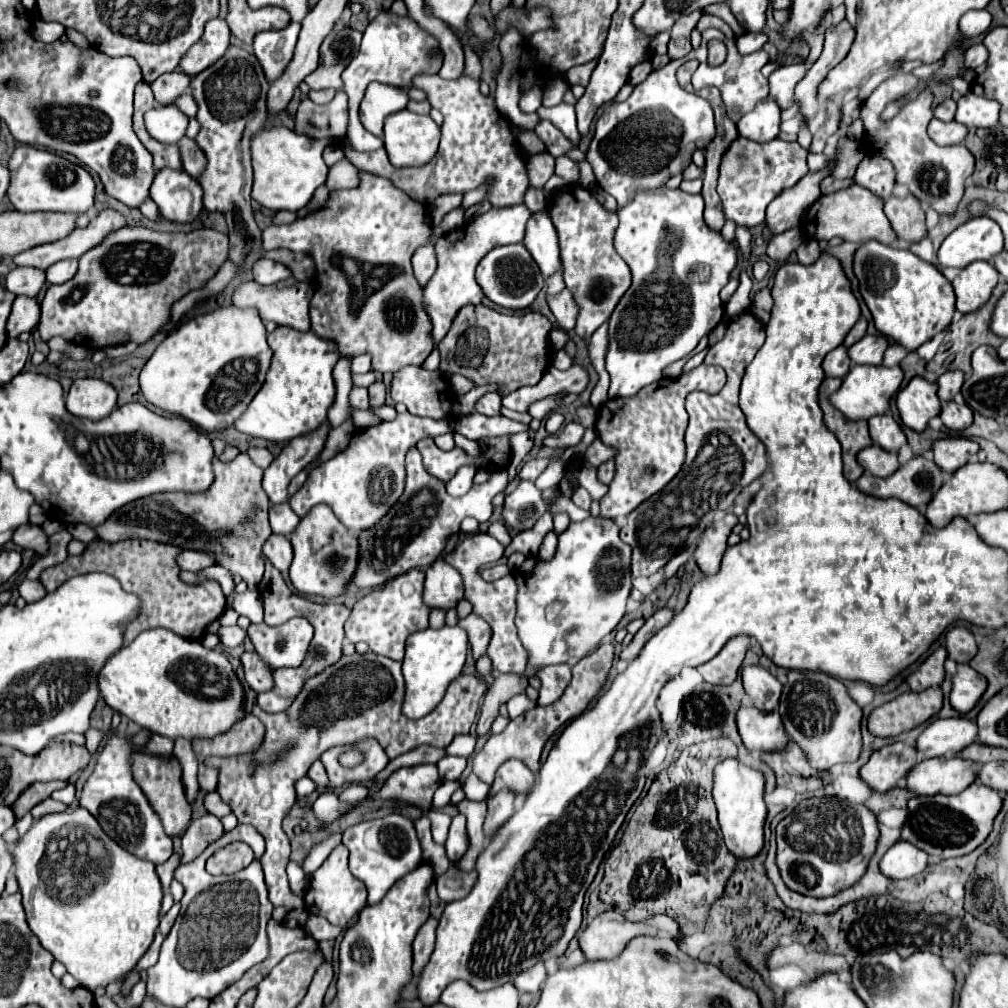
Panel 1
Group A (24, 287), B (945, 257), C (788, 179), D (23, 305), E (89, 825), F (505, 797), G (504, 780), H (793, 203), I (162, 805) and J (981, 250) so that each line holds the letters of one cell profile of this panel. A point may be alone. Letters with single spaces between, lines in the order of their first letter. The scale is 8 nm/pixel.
A
B J
C
D
E
F
G
H
I

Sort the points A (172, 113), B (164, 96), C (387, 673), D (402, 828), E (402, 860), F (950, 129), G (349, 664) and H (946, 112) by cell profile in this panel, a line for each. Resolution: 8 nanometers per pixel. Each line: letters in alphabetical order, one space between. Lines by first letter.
A
B
C G
D E
F
H

